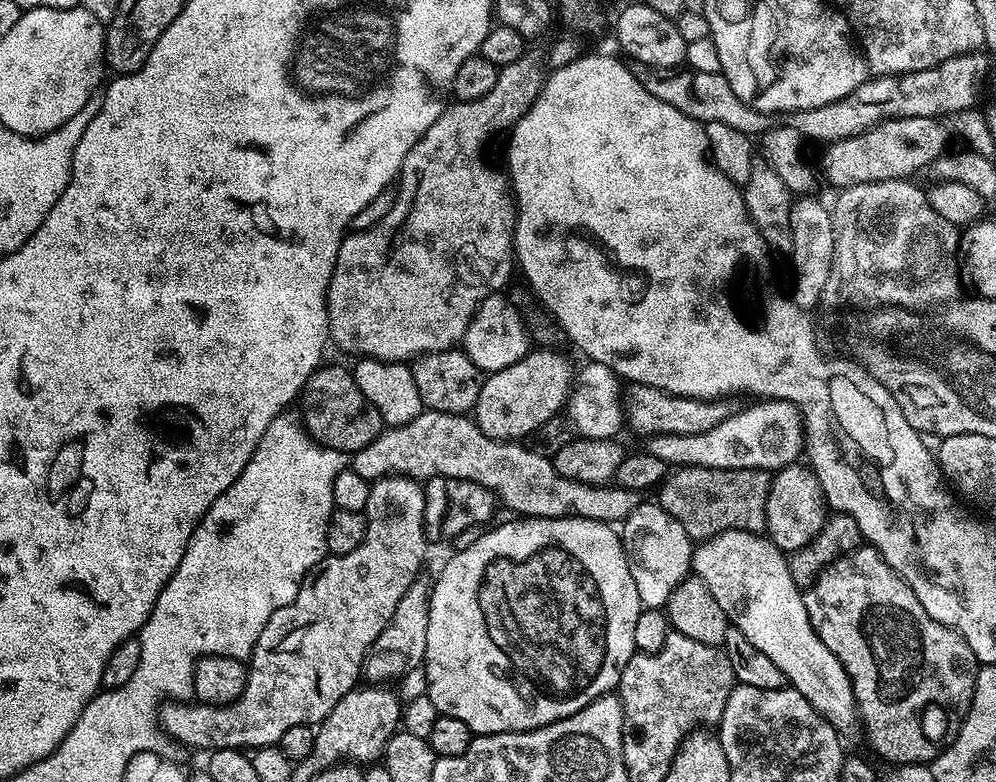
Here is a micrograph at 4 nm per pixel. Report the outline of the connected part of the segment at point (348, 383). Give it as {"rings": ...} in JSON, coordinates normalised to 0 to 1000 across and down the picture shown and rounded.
{"rings":[[[341,465],[318,471],[315,480],[309,485],[307,506],[313,510],[309,532],[307,527],[307,546],[320,568],[326,568],[329,573],[356,581],[359,575],[371,570],[371,565],[376,565],[376,560],[380,560],[388,546],[380,524],[376,524],[363,499],[359,499],[359,488],[355,488],[352,474]]]}

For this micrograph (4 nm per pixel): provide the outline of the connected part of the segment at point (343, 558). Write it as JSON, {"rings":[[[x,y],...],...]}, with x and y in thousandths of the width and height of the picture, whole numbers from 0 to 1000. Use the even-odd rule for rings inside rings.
{"rings":[[[393,606],[383,610],[382,614],[372,615],[372,621],[371,637],[367,637],[367,647],[364,653],[365,666],[367,668],[367,685],[363,688],[359,703],[351,703],[351,708],[343,708],[342,711],[326,710],[325,715],[320,716],[309,730],[309,735],[301,746],[301,753],[295,765],[295,770],[291,770],[283,780],[275,780],[275,785],[271,785],[267,801],[263,801],[263,811],[259,811],[259,821],[255,826],[251,840],[249,871],[247,872],[245,886],[230,900],[202,900],[200,898],[162,899],[159,907],[159,925],[166,941],[176,948],[178,953],[186,951],[189,957],[209,957],[208,959],[216,959],[218,957],[256,959],[277,954],[280,953],[283,939],[287,939],[287,934],[291,934],[291,928],[303,928],[304,926],[320,927],[329,917],[331,908],[335,908],[335,903],[339,903],[339,898],[344,890],[351,881],[358,879],[360,870],[357,868],[362,868],[365,847],[369,843],[374,821],[381,816],[384,806],[388,806],[388,801],[396,790],[396,780],[400,780],[400,770],[404,770],[404,760],[408,760],[412,744],[416,744],[419,737],[423,735],[425,726],[422,725],[426,721],[426,705],[432,699],[431,692],[426,683],[426,627],[423,615],[415,614],[413,609]]]}

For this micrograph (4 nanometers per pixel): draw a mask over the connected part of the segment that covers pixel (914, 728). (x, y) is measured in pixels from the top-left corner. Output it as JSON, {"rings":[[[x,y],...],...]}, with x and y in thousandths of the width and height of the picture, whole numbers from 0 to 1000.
{"rings":[[[874,698],[859,701],[856,706],[843,711],[833,725],[827,726],[823,738],[815,746],[815,751],[807,757],[807,774],[811,781],[813,801],[817,801],[821,816],[825,816],[825,821],[829,821],[829,826],[839,838],[841,847],[845,847],[849,862],[853,867],[865,931],[871,935],[871,944],[881,964],[893,972],[896,980],[905,977],[935,978],[936,973],[960,945],[962,934],[968,922],[968,914],[972,910],[972,904],[976,902],[982,858],[982,845],[978,831],[974,831],[974,826],[959,806],[950,802],[949,798],[938,790],[934,790],[934,785],[930,785],[930,780],[926,780],[926,770],[922,770],[922,760],[918,760],[918,754],[914,754],[910,743]]]}

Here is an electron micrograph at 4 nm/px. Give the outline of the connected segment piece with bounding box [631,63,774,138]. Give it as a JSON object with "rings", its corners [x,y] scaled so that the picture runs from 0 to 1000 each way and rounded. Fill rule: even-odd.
{"rings":[[[636,81],[634,90],[641,100],[641,105],[645,105],[645,110],[653,115],[657,125],[661,125],[661,130],[669,130],[669,136],[677,136],[677,141],[685,141],[685,146],[703,155],[706,160],[713,156],[729,156],[729,161],[737,161],[756,176],[776,162],[776,150],[767,147],[743,129],[735,118],[733,105],[724,91],[717,95],[705,95],[690,84],[651,87],[641,81]]]}

